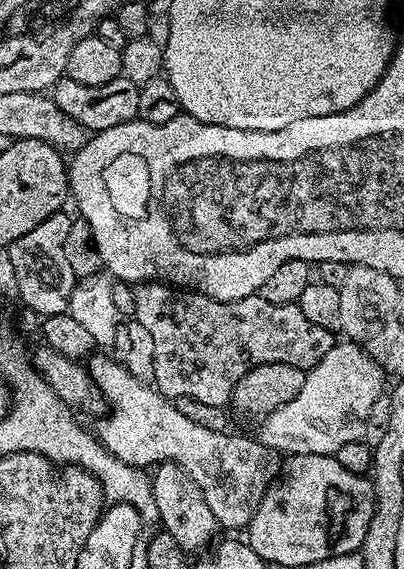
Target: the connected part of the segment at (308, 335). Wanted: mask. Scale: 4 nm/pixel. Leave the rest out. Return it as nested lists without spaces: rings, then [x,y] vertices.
[[[139,282],[135,289],[134,323],[145,326],[153,337],[153,384],[168,398],[197,398],[209,406],[227,408],[237,382],[249,370],[262,364],[288,364],[304,370],[317,366],[337,342],[335,332],[316,326],[301,314],[298,304],[265,302],[258,294],[222,304],[199,292],[184,290],[162,282]]]

